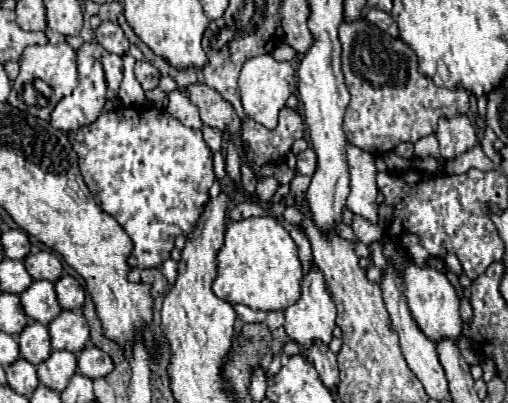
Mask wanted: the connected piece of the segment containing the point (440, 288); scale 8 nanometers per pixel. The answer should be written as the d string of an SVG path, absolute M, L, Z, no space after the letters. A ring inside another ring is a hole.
M406 265L404 269L404 281L406 281L406 297L408 297L408 307L412 311L414 321L422 329L424 335L428 335L432 341L440 341L444 337L458 339L460 329L462 329L462 319L458 311L458 295L448 277L434 269L434 267L420 267L420 265Z

